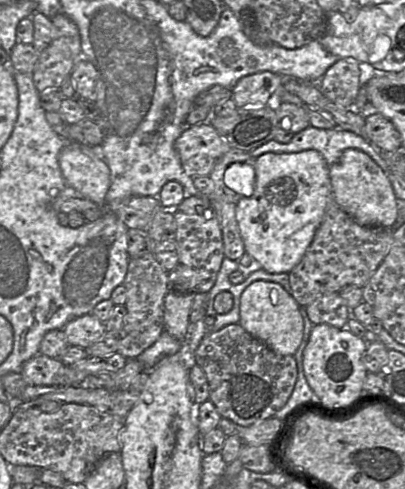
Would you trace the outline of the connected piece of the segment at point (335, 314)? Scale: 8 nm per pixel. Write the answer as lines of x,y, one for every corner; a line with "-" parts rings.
338,292
315,299
306,308
306,313
314,325
328,324
336,328
346,328
351,317
351,309

